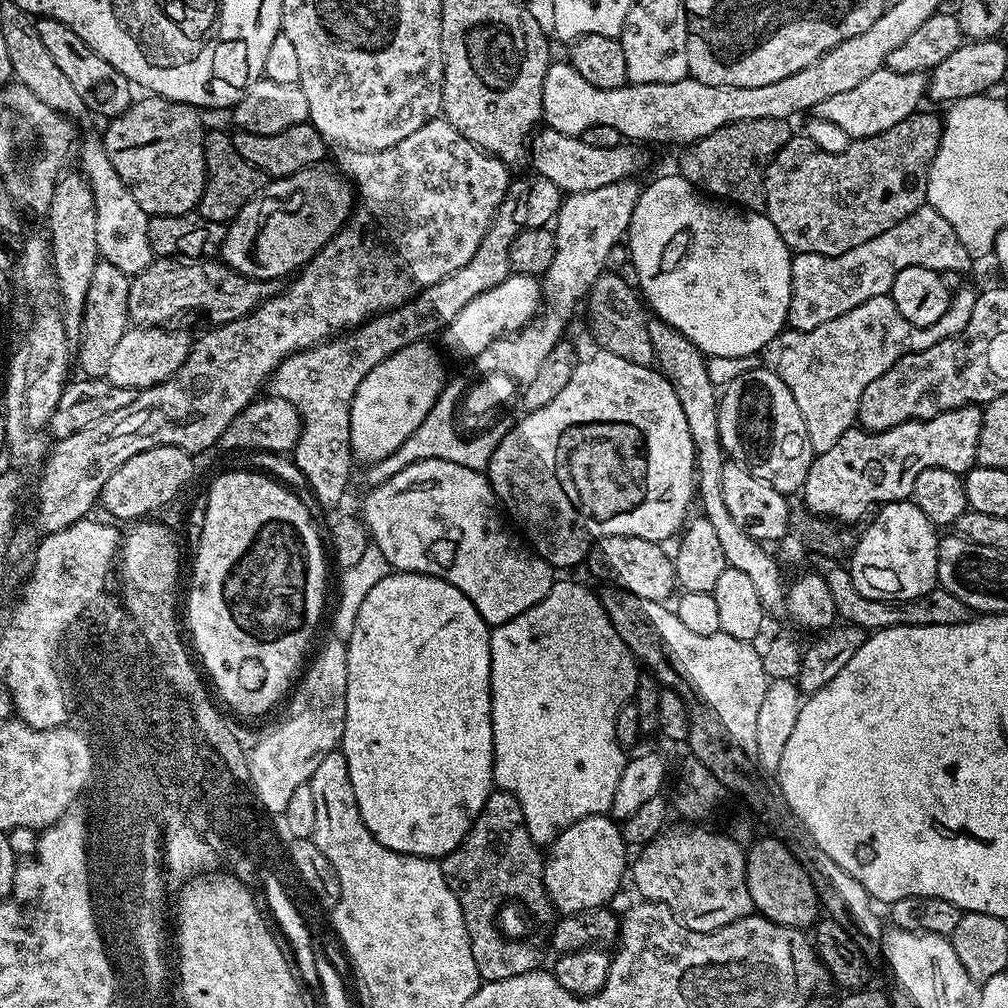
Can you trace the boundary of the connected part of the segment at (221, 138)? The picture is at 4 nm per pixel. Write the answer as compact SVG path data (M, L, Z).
M209 131L204 138L204 189L200 195L200 203L198 211L201 216L210 218L210 222L218 222L227 225L236 219L238 213L248 205L259 192L263 192L266 187L266 174L262 170L258 170L250 162L246 162L246 158L242 158L242 154L238 154L238 150L234 150L234 142L229 133L211 132Z

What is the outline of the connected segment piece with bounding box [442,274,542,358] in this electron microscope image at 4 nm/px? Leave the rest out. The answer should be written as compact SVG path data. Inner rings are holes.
M509 274L498 286L478 294L450 322L442 333L444 344L454 355L473 358L482 353L492 342L505 334L518 333L520 329L538 316L542 308L541 281L535 276Z

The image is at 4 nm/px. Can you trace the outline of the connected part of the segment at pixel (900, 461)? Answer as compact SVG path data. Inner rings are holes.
M969 406L943 412L929 420L911 420L885 432L867 433L854 426L830 450L813 459L802 489L804 504L813 515L832 522L858 522L854 520L869 515L868 508L909 499L918 474L924 470L941 468L966 473L976 464L983 417L979 407Z

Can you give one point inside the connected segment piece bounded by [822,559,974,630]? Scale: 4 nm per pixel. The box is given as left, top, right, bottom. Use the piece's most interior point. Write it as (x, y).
(938, 607)

